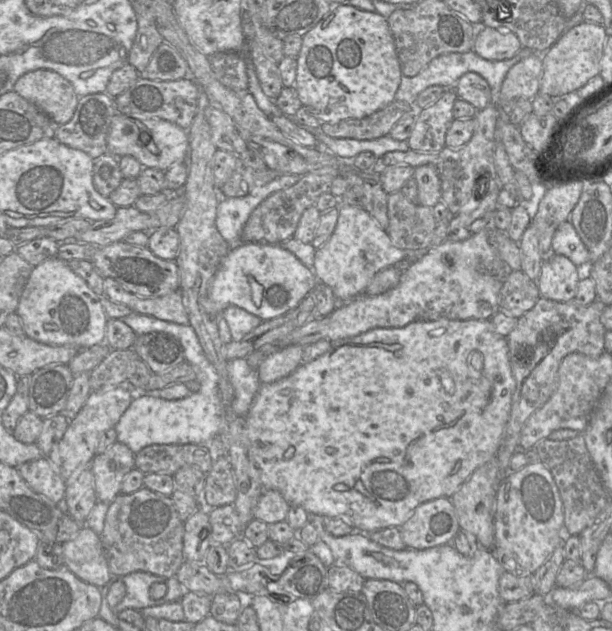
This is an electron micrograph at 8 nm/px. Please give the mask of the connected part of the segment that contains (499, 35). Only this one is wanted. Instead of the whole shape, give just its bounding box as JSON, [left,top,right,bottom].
[473,25,522,61]

